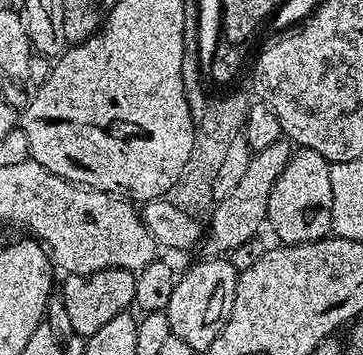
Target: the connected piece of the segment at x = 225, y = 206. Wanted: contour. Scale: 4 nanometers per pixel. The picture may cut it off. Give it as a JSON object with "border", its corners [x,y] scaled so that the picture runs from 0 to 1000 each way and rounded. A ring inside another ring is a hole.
{"border":[[[771,394],[760,406],[744,408],[741,417],[716,417],[691,431],[689,459],[683,476],[672,482],[672,499],[653,513],[650,530],[639,530],[639,541],[628,541],[628,552],[598,561],[601,583],[579,603],[579,637],[573,625],[573,645],[562,659],[562,696],[567,693],[570,718],[631,718],[634,707],[661,687],[672,687],[672,676],[702,668],[719,651],[711,645],[733,625],[738,552],[749,541],[771,485],[793,462],[802,431],[802,403],[788,394]]]}

